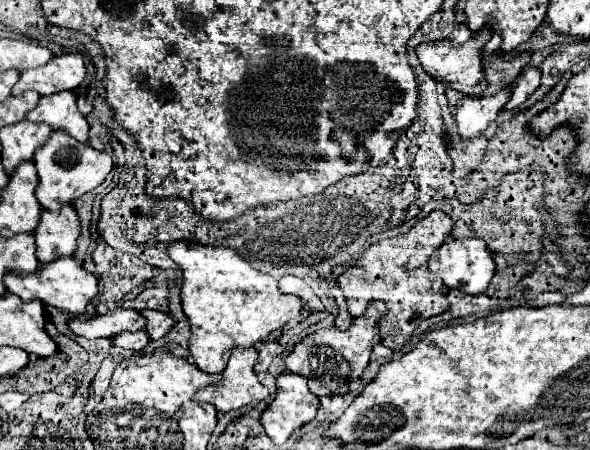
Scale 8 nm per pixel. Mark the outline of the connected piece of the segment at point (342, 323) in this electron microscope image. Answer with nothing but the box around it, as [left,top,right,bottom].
[331,289,353,331]

